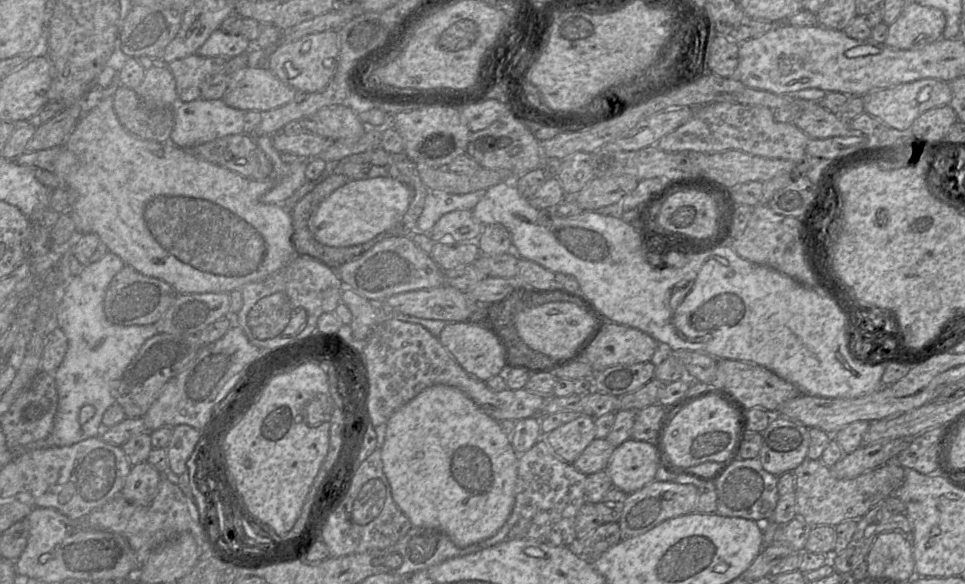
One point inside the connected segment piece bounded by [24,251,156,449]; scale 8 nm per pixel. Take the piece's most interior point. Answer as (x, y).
(98, 352)

